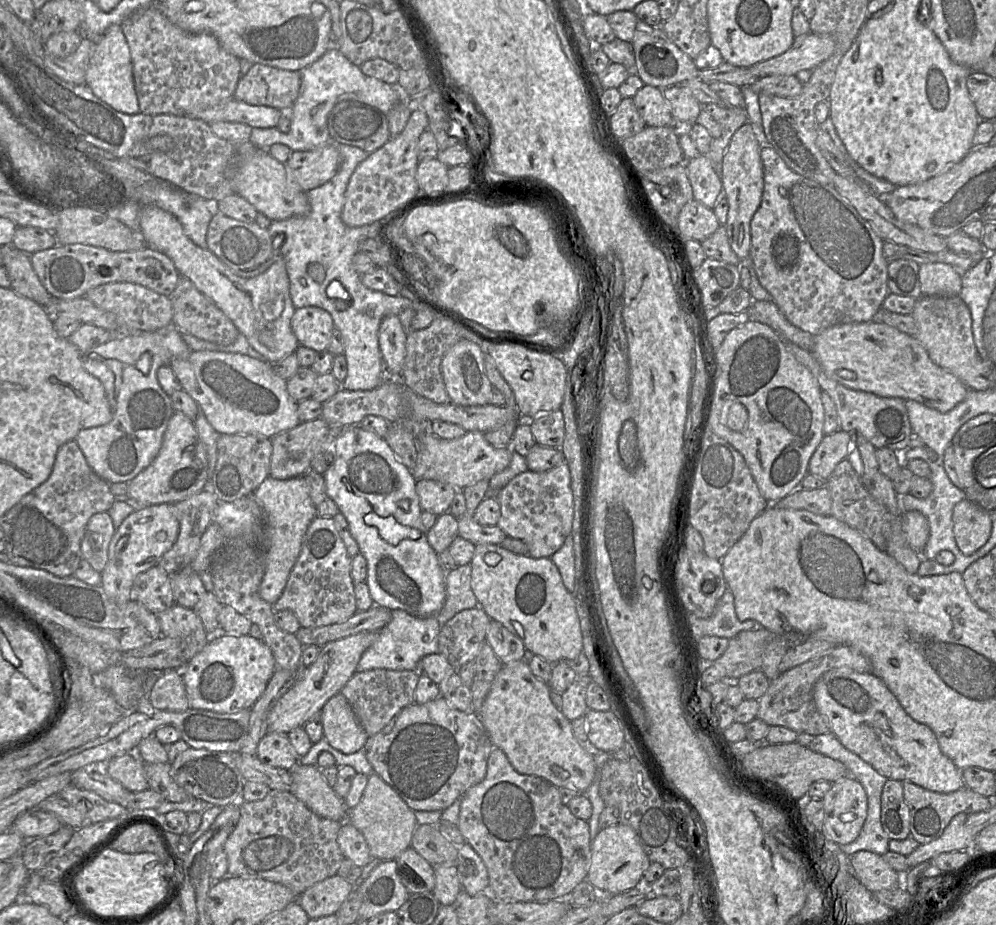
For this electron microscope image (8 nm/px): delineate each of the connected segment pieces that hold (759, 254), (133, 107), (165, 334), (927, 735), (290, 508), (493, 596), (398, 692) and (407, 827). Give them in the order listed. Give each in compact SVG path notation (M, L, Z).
M750 86L740 87L749 123L761 146L763 193L759 208L750 223L750 260L760 284L794 326L813 336L825 329L845 323L874 319L888 296L888 261L883 256L884 240L833 185L823 185L791 170L768 142L762 123L758 94Z
M120 25L110 26L95 41L95 49L85 74L85 85L116 111L130 115L139 113L130 50Z
M173 324L152 332L136 332L127 336L112 337L102 345L81 352L81 363L84 369L98 378L104 386L112 411L112 419L105 425L79 431L74 440L83 452L88 465L108 483L128 483L157 456L174 409L169 395L158 383L156 373L159 367L169 365L173 359L186 358L190 352L191 349Z
M831 669L815 683L814 701L830 732L887 779L909 781L939 793L950 793L964 786L961 769L943 754L934 732L913 720L873 673Z
M268 476L253 491L252 496L264 513L264 575L259 594L263 600L273 605L285 588L290 572L300 554L308 526L317 516L317 511L310 498L309 486L303 476L287 480L278 480Z
M478 544L470 565L471 588L478 600L478 607L481 607L491 620L501 623L518 636L526 650L551 664L564 659L574 659L583 651L576 598L564 586L561 574L550 558L532 558L529 555L513 553L501 545Z
M373 669L360 671L348 680L340 693L347 699L358 721L370 737L386 727L403 708L414 703L419 676L418 670Z
M375 772L368 776L362 798L349 810L347 821L362 833L371 856L378 860L396 860L411 846L414 831L418 826L415 811Z

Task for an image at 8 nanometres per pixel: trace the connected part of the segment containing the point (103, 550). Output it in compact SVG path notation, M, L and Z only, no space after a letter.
M108 512L93 514L86 525L81 555L99 573L107 564L108 548L115 530Z

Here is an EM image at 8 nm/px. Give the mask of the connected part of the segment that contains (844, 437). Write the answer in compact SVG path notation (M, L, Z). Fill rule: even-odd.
M839 430L824 435L808 464L808 473L827 481L836 465L846 459L851 448L851 433Z

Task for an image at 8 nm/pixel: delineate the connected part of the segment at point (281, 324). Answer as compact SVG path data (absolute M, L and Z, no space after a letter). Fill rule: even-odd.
M142 205L139 224L146 246L165 254L178 273L187 277L222 310L265 361L276 362L296 351L299 344L291 328L295 308L290 298L285 263L279 250L277 260L265 272L252 278L242 278L234 274L208 248L196 246L185 235L177 218L169 212L153 205Z

